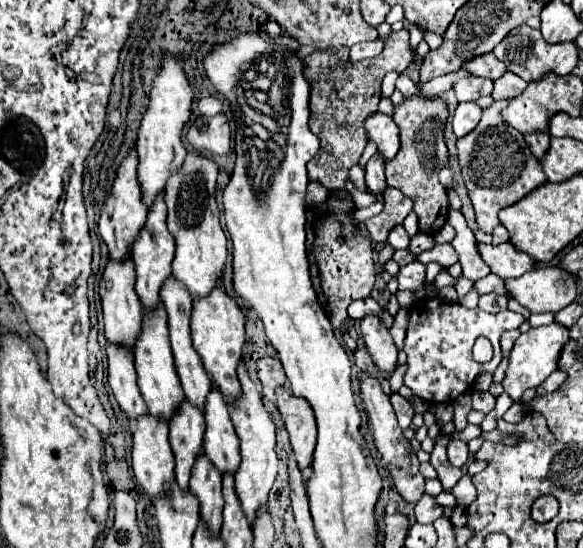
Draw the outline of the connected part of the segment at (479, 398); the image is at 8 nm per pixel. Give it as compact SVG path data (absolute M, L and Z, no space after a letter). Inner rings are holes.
M472 391L472 409L482 411L482 413L490 413L496 405L496 397L490 395L488 391Z

